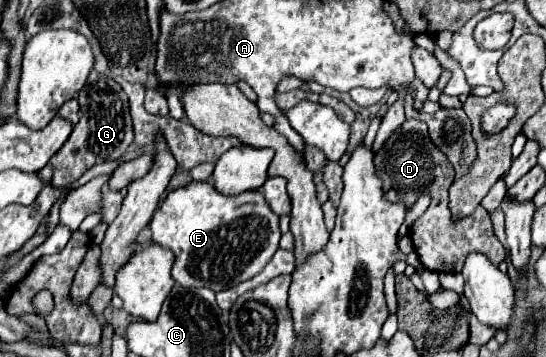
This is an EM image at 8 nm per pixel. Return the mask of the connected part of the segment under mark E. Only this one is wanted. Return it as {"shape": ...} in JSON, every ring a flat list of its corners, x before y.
{"shape":[[193,181,185,187,171,191,163,205,155,211,151,219,153,241,175,253,173,279,187,287,209,287,213,291,223,291,235,287,263,271,279,249,279,215,273,213,261,191,245,191,239,195,221,195,211,183]]}

